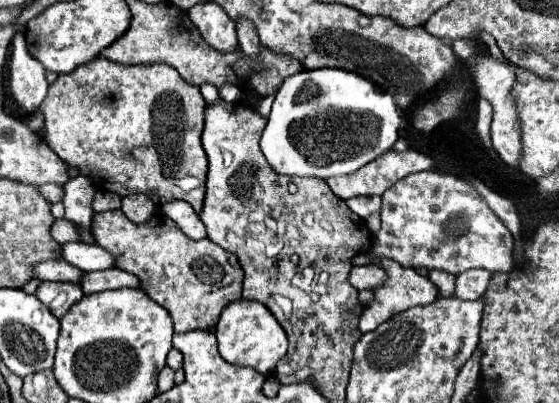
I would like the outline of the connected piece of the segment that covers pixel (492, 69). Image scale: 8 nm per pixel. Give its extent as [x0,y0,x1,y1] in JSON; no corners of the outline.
[452,40,522,166]

